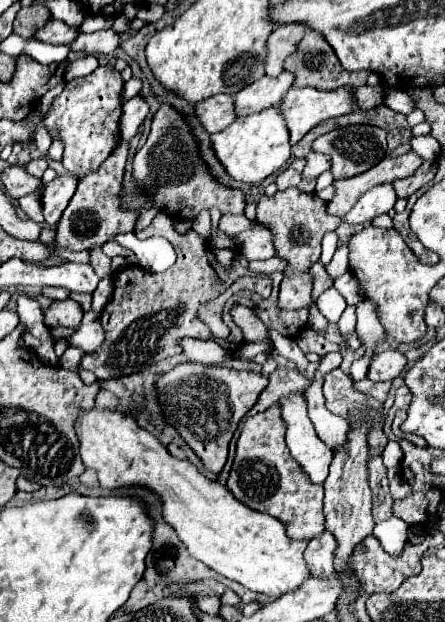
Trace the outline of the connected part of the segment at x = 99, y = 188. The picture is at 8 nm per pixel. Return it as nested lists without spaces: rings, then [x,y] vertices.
[[[121,140],[97,172],[79,180],[77,192],[65,210],[65,220],[61,220],[57,224],[57,244],[59,246],[81,252],[81,250],[89,250],[93,246],[103,246],[115,234],[125,234],[125,232],[133,230],[133,226],[139,218],[137,210],[121,208],[121,188],[123,188],[123,172],[125,172],[127,154],[129,154],[129,144],[125,140]]]

